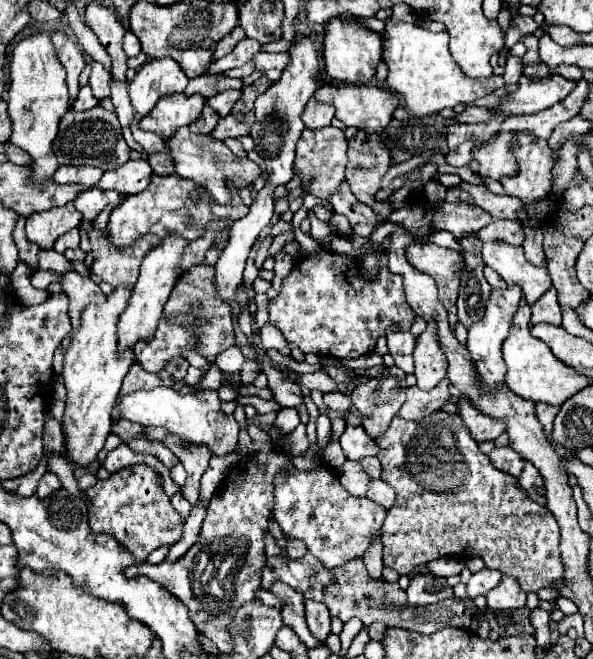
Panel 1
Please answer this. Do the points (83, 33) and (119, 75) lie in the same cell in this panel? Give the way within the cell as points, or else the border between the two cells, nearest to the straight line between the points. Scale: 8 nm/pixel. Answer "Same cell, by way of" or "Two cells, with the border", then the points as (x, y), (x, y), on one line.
Two cells, with the border (84, 20), (86, 26), (89, 26), (91, 31), (97, 36), (102, 48), (105, 48), (105, 51), (109, 54), (110, 70)

